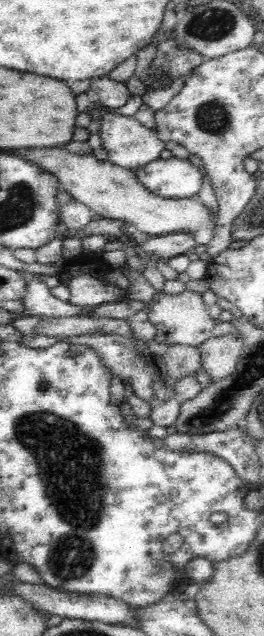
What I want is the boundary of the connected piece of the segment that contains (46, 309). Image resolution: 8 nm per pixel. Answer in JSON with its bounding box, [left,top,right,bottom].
[25,275,105,319]

